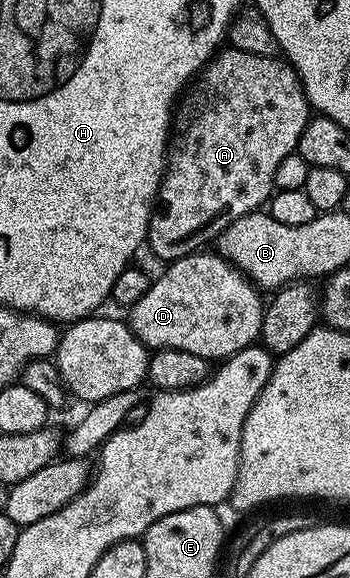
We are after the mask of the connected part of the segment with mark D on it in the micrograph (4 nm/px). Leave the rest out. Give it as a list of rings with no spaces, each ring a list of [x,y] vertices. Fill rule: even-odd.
[[[200,249],[164,267],[159,280],[155,279],[144,296],[129,307],[130,329],[148,349],[184,351],[208,361],[222,361],[259,339],[264,296],[218,253],[210,255],[207,249]]]

